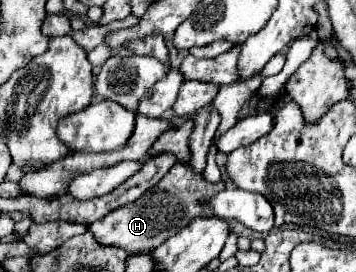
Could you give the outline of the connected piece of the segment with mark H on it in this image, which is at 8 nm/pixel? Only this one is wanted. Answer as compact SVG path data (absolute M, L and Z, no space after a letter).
M177 162L151 190L147 190L137 202L117 208L109 212L107 216L99 218L89 226L97 242L121 246L129 254L155 250L165 242L169 236L177 234L187 222L193 220L193 216L211 216L209 210L201 210L201 194L217 194L217 190L223 190L225 182L219 180L217 184L209 184L203 174L195 172L189 162Z

